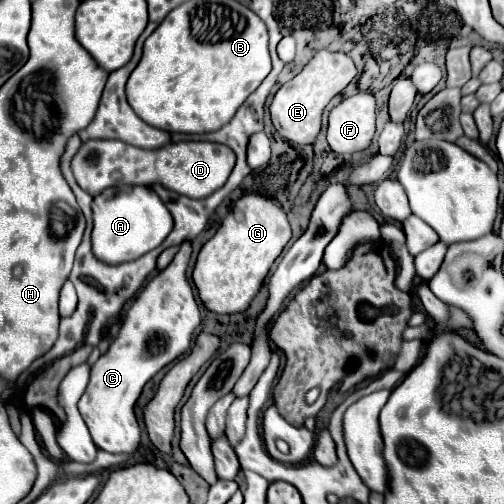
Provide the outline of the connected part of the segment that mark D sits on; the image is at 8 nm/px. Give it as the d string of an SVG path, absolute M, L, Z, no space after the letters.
M88 140L76 152L72 160L72 172L82 190L92 196L98 196L102 190L120 184L160 184L166 190L178 192L188 198L206 198L216 192L228 180L234 168L236 156L224 144L214 142L178 142L166 144L166 148L144 150L128 146L120 140Z

